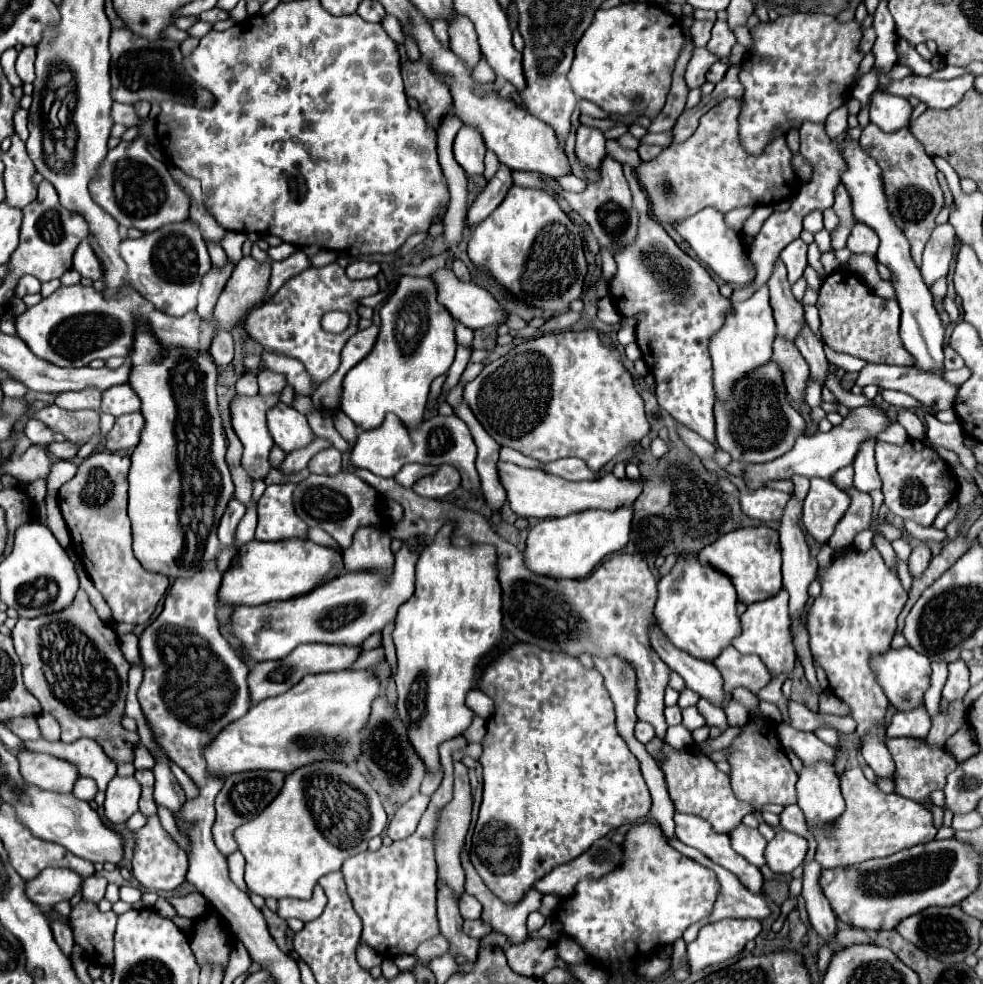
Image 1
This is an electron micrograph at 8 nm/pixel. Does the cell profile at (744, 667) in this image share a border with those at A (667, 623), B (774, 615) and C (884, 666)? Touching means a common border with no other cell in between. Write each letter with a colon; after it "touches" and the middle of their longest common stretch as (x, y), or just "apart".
A: touches (721, 652)
B: touches (755, 655)
C: apart

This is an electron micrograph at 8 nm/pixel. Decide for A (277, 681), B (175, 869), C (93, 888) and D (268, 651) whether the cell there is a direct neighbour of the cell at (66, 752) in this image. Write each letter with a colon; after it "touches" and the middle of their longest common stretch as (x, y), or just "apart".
A: apart
B: apart
C: apart
D: apart

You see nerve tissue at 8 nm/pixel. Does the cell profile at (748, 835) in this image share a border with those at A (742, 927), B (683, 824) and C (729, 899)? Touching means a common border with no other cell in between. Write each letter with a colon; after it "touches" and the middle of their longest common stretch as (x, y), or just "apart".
A: apart
B: touches (741, 855)
C: apart

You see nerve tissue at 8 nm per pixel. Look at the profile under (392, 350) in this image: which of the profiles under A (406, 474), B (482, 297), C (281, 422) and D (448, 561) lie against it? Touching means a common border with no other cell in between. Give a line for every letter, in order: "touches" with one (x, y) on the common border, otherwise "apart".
A: apart
B: touches (440, 301)
C: apart
D: apart

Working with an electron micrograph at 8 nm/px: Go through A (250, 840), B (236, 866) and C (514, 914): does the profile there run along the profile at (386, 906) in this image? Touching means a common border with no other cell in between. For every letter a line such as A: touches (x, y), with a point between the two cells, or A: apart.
A: touches (351, 856)
B: apart
C: apart

